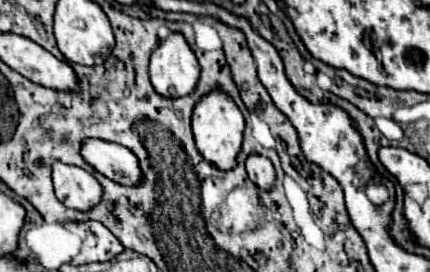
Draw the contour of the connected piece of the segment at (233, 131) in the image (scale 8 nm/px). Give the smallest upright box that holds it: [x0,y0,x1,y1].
[193,88,245,170]

